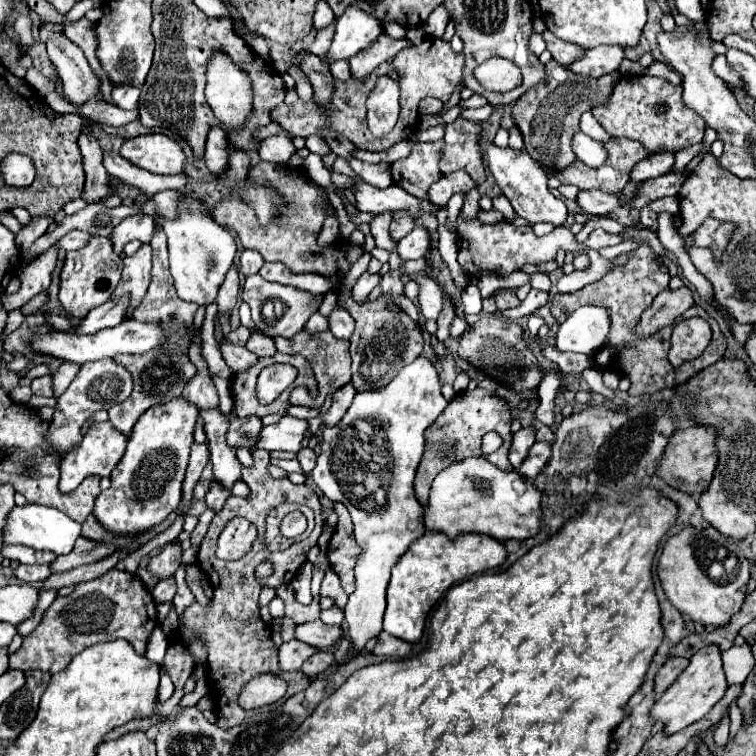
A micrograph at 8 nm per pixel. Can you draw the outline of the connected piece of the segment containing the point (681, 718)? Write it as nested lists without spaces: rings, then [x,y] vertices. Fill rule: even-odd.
[[[707,645],[707,647],[699,649],[691,657],[689,667],[665,691],[665,695],[657,701],[657,705],[651,711],[651,717],[655,721],[663,721],[665,723],[665,733],[667,735],[677,733],[677,731],[689,727],[691,723],[703,719],[723,699],[727,687],[729,687],[729,683],[727,683],[723,661],[721,661],[721,649],[719,649],[719,645]]]

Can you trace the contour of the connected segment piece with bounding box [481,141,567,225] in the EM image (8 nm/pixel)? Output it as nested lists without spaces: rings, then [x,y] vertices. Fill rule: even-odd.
[[[493,141],[481,143],[481,153],[487,161],[487,167],[491,169],[497,185],[501,187],[503,195],[511,201],[515,213],[529,223],[539,223],[539,221],[549,221],[553,225],[561,225],[567,217],[567,207],[561,199],[551,195],[547,189],[547,173],[541,169],[541,165],[531,159],[527,151],[517,151],[511,147],[497,147]]]

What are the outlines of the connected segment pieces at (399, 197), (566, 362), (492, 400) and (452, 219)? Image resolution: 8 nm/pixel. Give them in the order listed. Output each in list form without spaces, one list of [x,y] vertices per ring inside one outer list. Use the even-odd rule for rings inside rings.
[[[359,179],[353,185],[353,193],[355,193],[355,207],[359,211],[369,211],[369,213],[407,211],[413,215],[419,215],[419,213],[437,215],[441,211],[439,205],[435,205],[427,199],[413,197],[399,185],[389,185],[387,189],[377,189]]]
[[[551,345],[545,346],[542,353],[549,361],[557,363],[563,373],[581,373],[583,369],[591,367],[591,359],[589,357],[573,355],[573,353],[559,353]]]
[[[481,387],[473,389],[473,391],[461,391],[457,397],[451,399],[451,403],[447,405],[447,409],[439,415],[439,419],[425,431],[425,453],[423,459],[417,467],[417,475],[415,475],[415,495],[417,501],[423,503],[423,507],[427,505],[427,497],[429,497],[429,489],[433,479],[437,477],[439,471],[443,471],[447,465],[455,463],[455,461],[463,461],[467,457],[479,457],[481,453],[481,439],[485,433],[489,431],[497,431],[503,439],[501,445],[501,455],[499,459],[487,459],[491,461],[495,467],[499,467],[501,471],[511,471],[513,467],[509,465],[507,459],[507,451],[511,447],[511,413],[509,413],[509,403],[501,397],[497,397],[495,393],[489,393]],[[433,427],[435,427],[435,447],[433,447]]]
[[[456,193],[451,197],[447,204],[448,216],[446,223],[448,225],[449,231],[454,234],[456,234],[456,218],[463,206],[464,196],[464,193]]]

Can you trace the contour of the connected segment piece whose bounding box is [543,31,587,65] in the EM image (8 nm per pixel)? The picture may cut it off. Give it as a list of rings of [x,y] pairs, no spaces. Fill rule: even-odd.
[[[545,31],[545,33],[543,33],[543,39],[545,39],[547,49],[551,51],[553,59],[559,61],[561,65],[571,65],[573,61],[577,61],[579,57],[583,57],[583,53],[587,51],[587,49],[583,49],[583,47],[579,47],[579,45],[567,43],[567,41],[563,41],[563,39],[557,39],[551,31]]]

